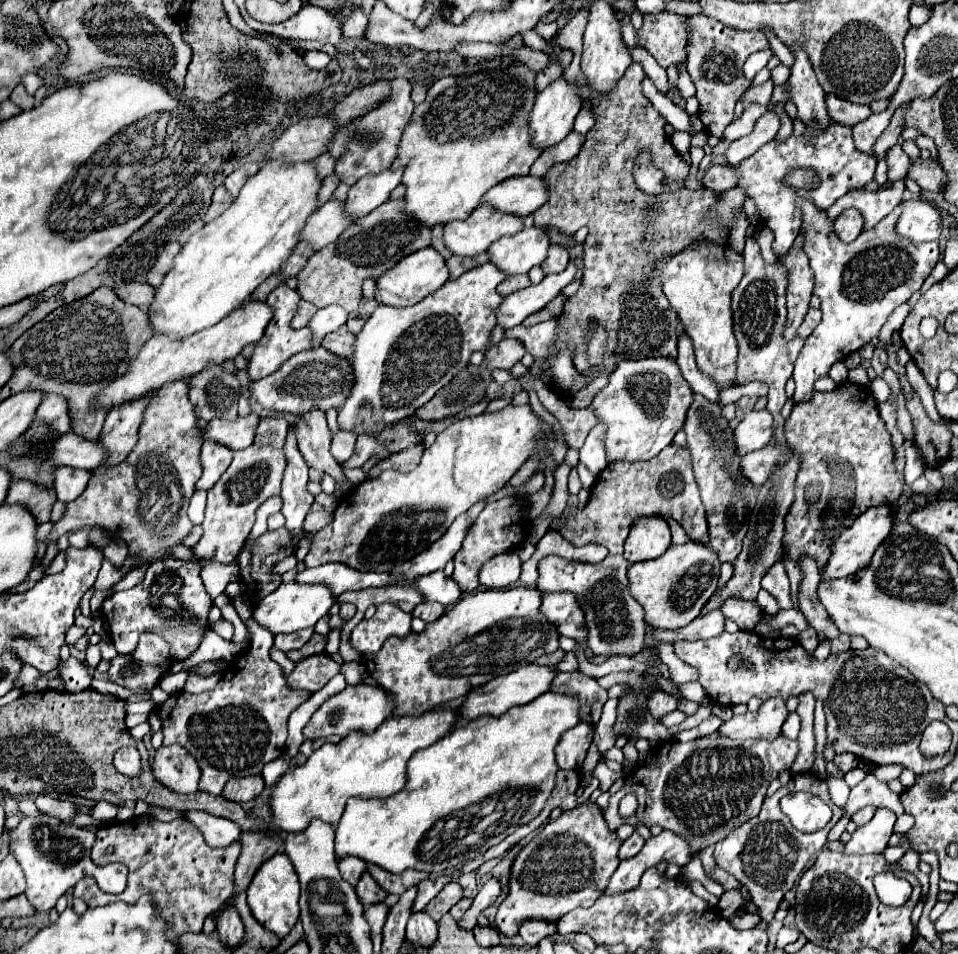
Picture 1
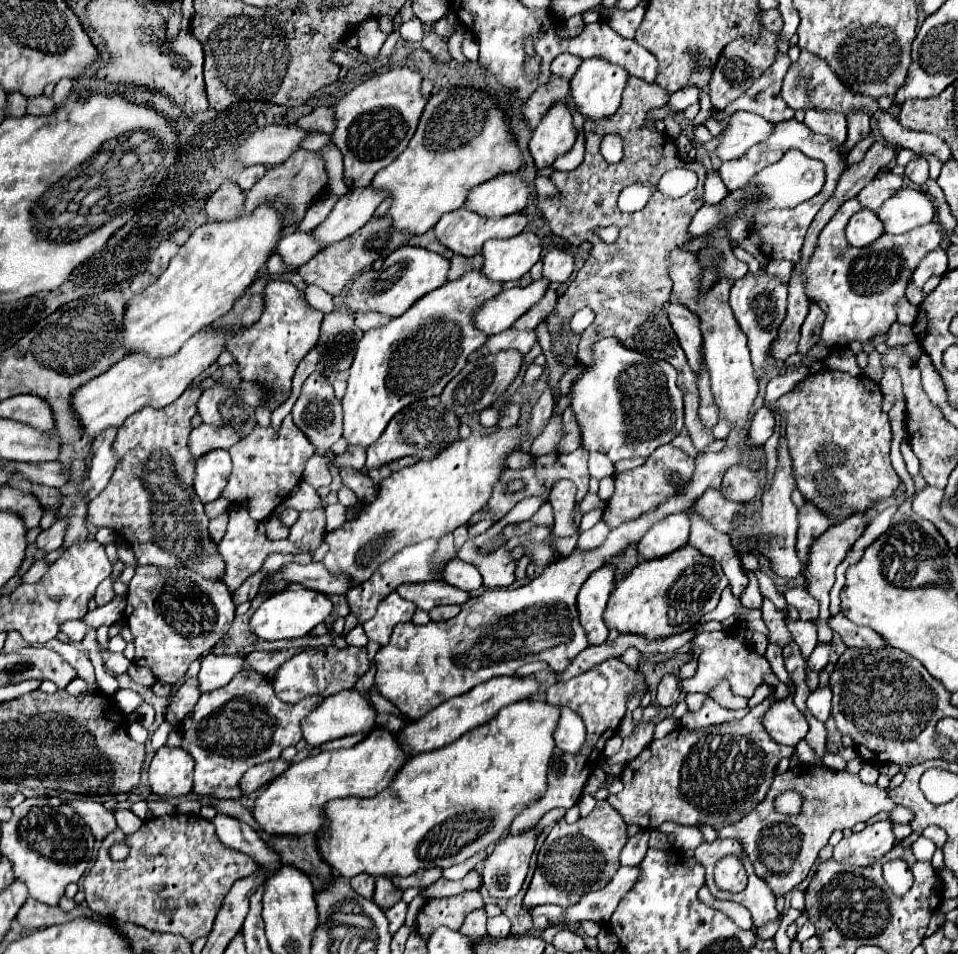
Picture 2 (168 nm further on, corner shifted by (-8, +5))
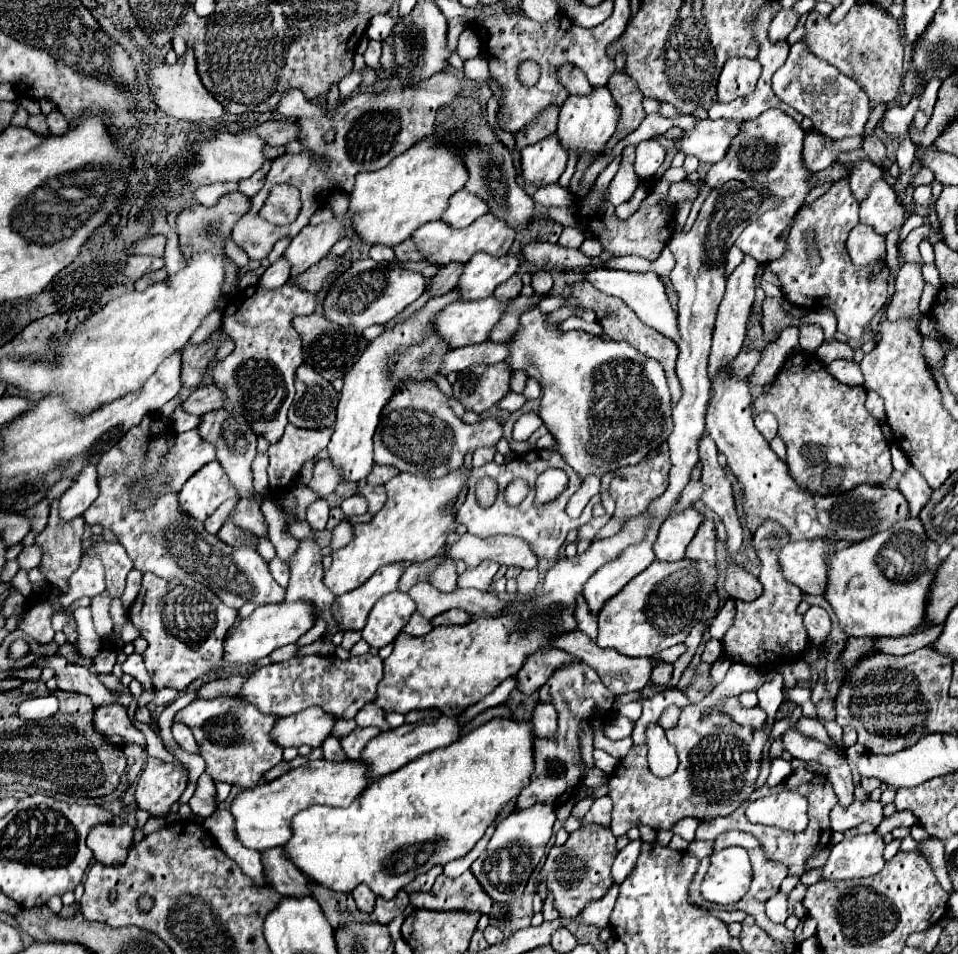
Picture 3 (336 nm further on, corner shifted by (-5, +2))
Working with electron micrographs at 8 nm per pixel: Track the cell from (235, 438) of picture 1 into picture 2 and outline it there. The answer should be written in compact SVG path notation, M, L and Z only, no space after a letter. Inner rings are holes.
M202 423L190 435L190 451L194 457L200 457L212 449L230 449L240 441L240 433L232 427L214 427Z

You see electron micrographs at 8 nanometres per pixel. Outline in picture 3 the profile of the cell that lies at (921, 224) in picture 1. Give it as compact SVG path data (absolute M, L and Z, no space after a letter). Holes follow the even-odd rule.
M885 180L873 182L867 198L859 204L859 218L879 234L889 234L893 228L903 226L905 206L897 206L893 188Z

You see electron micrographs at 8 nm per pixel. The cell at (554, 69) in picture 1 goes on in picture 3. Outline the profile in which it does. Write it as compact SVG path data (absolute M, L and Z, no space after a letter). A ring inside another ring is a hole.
M549 106L535 124L531 124L529 128L521 130L515 134L515 140L517 140L517 150L523 150L525 146L531 146L543 138L549 138L555 130L557 130L557 114L559 114L559 108L557 106Z

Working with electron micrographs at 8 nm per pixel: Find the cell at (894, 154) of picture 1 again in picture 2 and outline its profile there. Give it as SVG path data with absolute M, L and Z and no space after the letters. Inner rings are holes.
M918 157L914 161L910 161L906 165L906 173L908 179L912 179L916 185L924 185L924 181L928 179L928 161L924 157Z

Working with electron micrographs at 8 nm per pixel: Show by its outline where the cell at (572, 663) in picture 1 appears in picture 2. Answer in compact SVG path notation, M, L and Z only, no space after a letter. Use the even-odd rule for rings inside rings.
M768 407L758 409L750 421L746 441L728 445L718 453L700 453L696 457L692 481L680 495L668 499L660 509L612 529L598 551L572 551L568 557L562 557L560 563L548 565L544 573L528 585L516 589L486 589L482 595L468 599L462 605L462 611L450 621L396 625L390 643L380 647L374 657L378 691L392 701L402 715L416 721L440 703L464 695L478 683L500 675L514 675L524 663L514 657L526 657L526 663L546 661L552 671L562 673L572 659L588 647L586 633L576 615L576 591L580 589L580 583L584 583L584 577L604 567L604 559L612 559L612 555L618 555L630 543L638 543L652 523L666 515L686 511L708 487L718 487L726 469L742 461L742 451L748 449L748 441L750 447L762 447L774 433L774 427L774 413Z

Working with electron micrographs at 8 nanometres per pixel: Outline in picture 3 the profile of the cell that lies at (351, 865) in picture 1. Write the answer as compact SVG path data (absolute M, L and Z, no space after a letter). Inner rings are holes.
M357 886L357 888L353 890L353 898L355 898L355 904L357 904L357 908L359 908L361 912L367 912L367 914L373 912L377 896L375 896L367 886Z

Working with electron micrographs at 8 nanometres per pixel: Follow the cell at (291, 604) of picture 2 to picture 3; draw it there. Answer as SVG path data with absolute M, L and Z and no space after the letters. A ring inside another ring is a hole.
M281 602L277 606L257 606L251 616L243 618L227 634L223 644L225 660L231 666L253 664L259 658L269 656L275 648L281 648L285 644L295 644L311 626L313 626L313 618L309 618L309 606L305 606L305 602L295 602L295 604Z

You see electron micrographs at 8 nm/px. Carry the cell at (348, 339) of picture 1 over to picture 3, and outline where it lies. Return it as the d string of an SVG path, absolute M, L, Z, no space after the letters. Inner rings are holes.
M319 314L293 318L293 328L303 340L303 360L309 362L309 366L313 366L313 370L317 370L329 382L343 378L345 372L353 368L353 364L361 358L363 350L367 348L367 340L361 332L353 330L351 326L333 326L333 322L325 320Z

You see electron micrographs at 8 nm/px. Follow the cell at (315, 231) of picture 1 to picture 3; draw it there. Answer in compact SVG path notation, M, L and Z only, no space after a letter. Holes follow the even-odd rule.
M281 258L279 262L271 264L265 274L259 278L259 286L267 288L267 290L275 290L283 284L287 284L289 280L289 262L285 262L285 258Z

